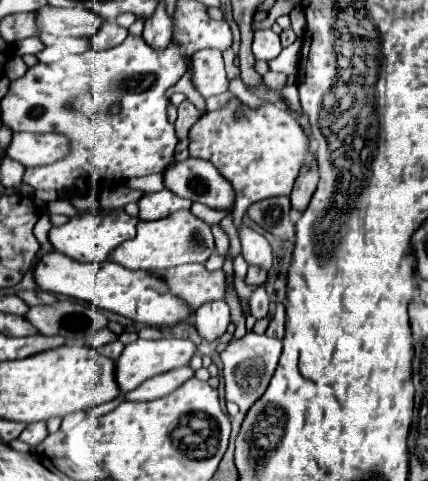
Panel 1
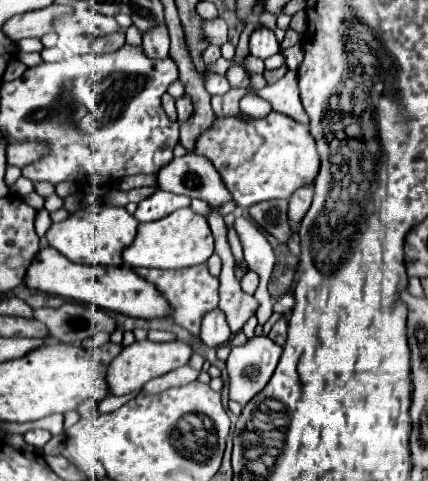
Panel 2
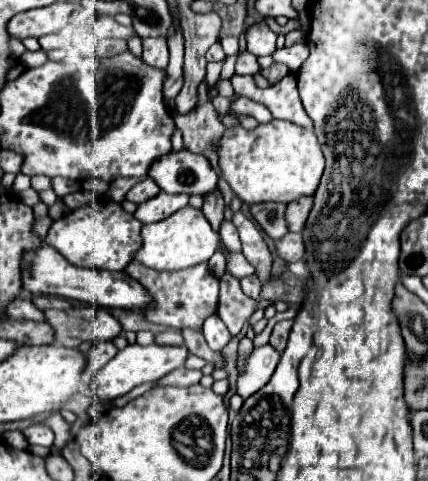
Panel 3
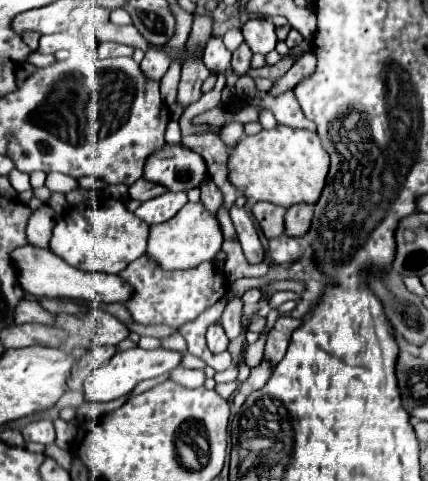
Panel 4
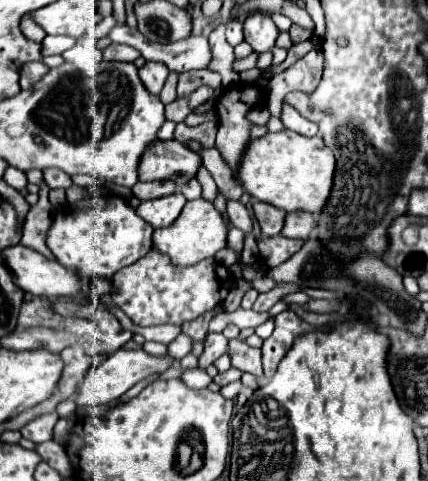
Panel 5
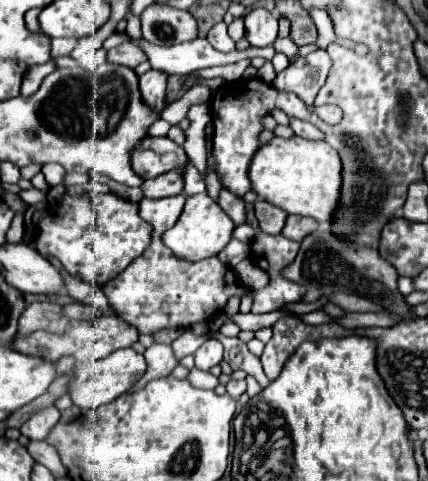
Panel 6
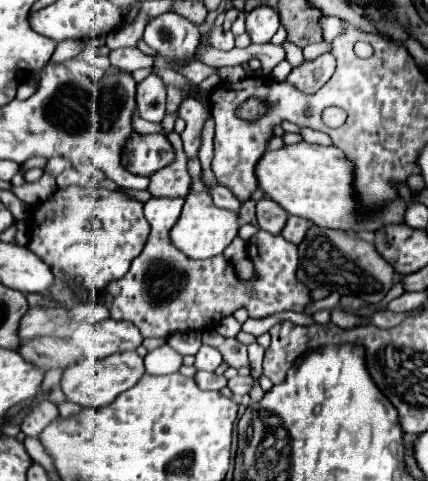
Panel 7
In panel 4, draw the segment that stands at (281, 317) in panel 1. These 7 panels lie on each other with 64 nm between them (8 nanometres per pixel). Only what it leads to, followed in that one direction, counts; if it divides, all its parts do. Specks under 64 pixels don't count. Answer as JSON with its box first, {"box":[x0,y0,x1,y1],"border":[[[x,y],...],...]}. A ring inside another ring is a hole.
{"box":[264,316,302,368],"border":[[[280,316],[276,320],[276,326],[266,336],[266,348],[264,348],[264,358],[268,358],[268,364],[272,364],[272,368],[276,368],[276,364],[284,358],[286,348],[290,344],[290,336],[300,326],[302,320],[296,320],[292,316]]]}

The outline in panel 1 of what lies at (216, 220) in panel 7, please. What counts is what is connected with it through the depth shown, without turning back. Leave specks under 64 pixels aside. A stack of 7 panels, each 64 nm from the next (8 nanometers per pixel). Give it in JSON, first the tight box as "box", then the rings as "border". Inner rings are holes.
{"box":[112,210,214,270],"border":[[[178,210],[154,222],[138,222],[136,238],[120,244],[112,252],[112,260],[130,270],[166,270],[192,262],[206,262],[214,252],[214,236],[210,226],[196,218],[190,210]]]}

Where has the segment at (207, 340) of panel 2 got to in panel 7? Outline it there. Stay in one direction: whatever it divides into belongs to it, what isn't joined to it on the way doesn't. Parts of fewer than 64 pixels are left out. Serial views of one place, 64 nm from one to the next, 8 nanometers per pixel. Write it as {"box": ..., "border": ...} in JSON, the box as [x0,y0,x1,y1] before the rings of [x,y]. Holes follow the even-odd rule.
{"box":[196,346,222,372],"border":[[[202,346],[196,354],[196,368],[198,370],[206,370],[206,372],[214,372],[218,366],[222,364],[222,354],[212,348],[212,346]]]}

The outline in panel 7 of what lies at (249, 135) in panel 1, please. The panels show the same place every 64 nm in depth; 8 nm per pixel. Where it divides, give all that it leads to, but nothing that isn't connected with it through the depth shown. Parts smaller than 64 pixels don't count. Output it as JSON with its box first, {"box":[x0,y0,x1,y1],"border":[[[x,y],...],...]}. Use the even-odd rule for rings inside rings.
{"box":[256,142,406,232],"border":[[[300,142],[284,146],[280,150],[268,150],[258,166],[256,176],[260,190],[278,202],[288,214],[306,218],[322,228],[350,230],[350,232],[376,232],[388,224],[402,224],[406,202],[394,200],[382,208],[382,212],[364,218],[358,214],[358,198],[354,190],[354,164],[336,146],[314,146]]]}

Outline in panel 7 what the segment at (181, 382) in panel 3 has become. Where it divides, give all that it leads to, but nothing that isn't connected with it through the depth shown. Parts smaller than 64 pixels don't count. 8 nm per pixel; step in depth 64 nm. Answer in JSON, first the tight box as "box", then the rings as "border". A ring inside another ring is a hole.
{"box":[194,372,228,390],"border":[[[198,372],[198,374],[194,376],[194,380],[198,382],[198,386],[200,386],[202,390],[222,390],[222,388],[228,384],[226,376],[216,376],[216,374],[212,374],[212,372]]]}

